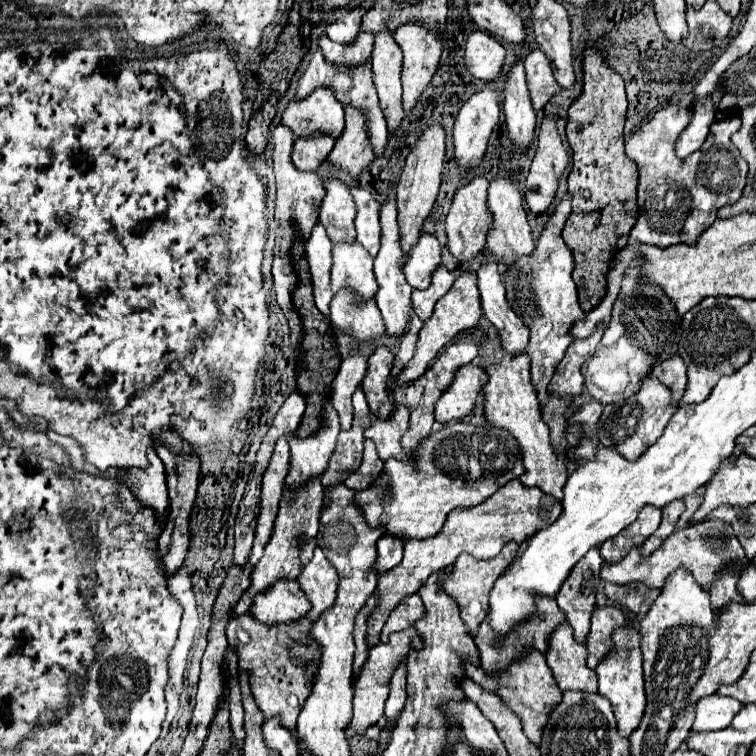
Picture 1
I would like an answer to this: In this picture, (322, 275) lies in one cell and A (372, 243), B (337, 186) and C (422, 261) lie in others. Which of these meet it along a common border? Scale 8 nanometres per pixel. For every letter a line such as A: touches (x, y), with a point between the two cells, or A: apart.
A: apart
B: touches (326, 231)
C: apart

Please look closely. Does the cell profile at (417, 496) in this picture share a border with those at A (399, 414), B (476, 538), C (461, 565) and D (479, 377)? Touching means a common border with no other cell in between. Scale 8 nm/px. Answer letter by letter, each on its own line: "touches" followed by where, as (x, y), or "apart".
A: touches (394, 458)
B: touches (460, 507)
C: apart
D: touches (450, 421)

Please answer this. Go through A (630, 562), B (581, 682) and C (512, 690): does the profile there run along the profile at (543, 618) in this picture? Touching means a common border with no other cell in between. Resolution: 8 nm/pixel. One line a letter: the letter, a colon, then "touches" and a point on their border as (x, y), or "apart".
A: apart
B: touches (551, 635)
C: touches (512, 661)

